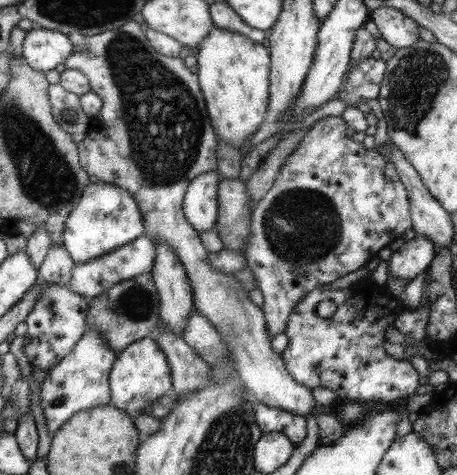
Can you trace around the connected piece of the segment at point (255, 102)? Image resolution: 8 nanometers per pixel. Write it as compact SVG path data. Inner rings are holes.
M212 27L212 32L204 38L197 56L198 77L219 142L242 147L258 131L260 123L266 121L268 95L271 95L268 93L270 55L266 55L266 46L256 45L236 32Z

